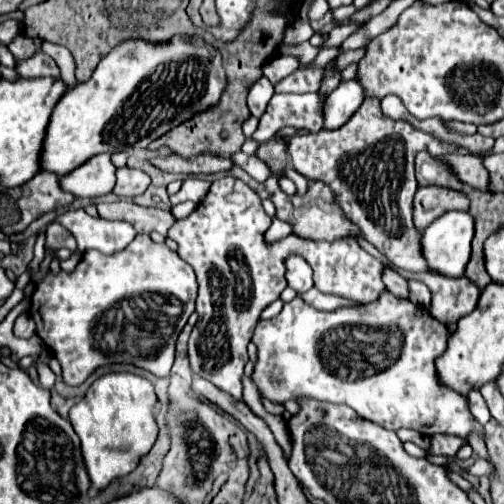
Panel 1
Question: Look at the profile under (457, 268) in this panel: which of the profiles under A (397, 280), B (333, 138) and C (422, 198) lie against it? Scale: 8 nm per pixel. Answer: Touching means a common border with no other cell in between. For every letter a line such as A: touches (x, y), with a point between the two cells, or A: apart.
A: apart
B: touches (421, 253)
C: touches (444, 214)

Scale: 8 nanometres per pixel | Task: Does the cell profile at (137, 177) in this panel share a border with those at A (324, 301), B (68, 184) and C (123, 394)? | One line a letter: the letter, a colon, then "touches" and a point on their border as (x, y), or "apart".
A: apart
B: touches (115, 180)
C: apart

